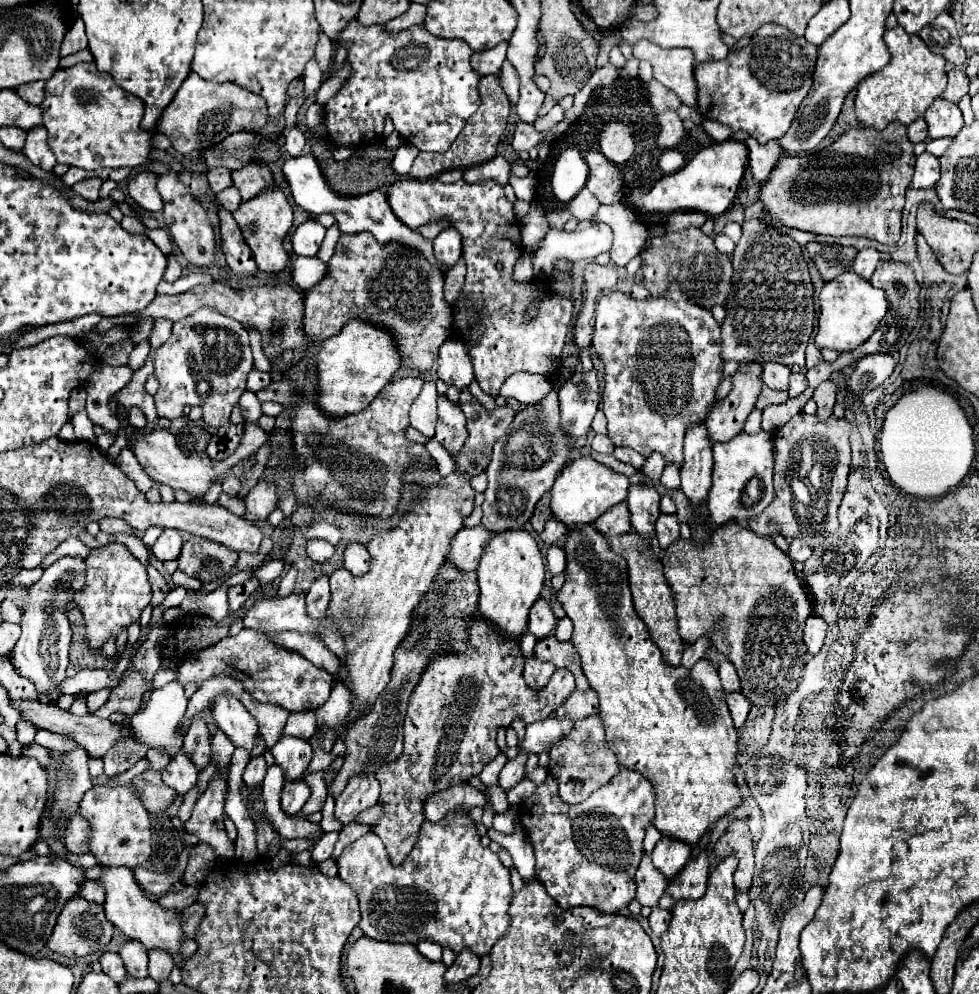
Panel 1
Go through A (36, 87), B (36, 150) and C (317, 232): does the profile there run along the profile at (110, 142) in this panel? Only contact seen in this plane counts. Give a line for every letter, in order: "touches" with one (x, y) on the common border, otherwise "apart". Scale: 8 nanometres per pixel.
A: touches (44, 92)
B: touches (49, 145)
C: apart

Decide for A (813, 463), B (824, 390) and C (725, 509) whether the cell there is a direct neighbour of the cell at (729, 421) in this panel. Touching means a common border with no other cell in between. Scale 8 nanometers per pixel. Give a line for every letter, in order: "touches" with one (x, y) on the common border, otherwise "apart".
A: apart
B: apart
C: touches (729, 439)

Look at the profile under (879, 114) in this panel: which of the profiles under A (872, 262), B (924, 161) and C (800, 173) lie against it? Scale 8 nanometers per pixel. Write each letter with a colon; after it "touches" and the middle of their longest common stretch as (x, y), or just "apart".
A: apart
B: apart
C: touches (885, 127)

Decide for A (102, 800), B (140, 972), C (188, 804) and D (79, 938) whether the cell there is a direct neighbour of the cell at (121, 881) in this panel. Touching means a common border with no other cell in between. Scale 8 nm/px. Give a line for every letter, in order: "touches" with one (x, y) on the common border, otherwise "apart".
A: touches (117, 866)
B: touches (140, 943)
C: apart
D: touches (107, 918)

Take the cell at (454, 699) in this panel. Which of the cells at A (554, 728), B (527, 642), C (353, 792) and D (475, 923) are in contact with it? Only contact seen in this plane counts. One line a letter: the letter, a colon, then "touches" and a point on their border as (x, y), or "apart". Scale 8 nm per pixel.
A: touches (540, 720)
B: touches (520, 650)
C: touches (379, 786)
D: touches (387, 849)

